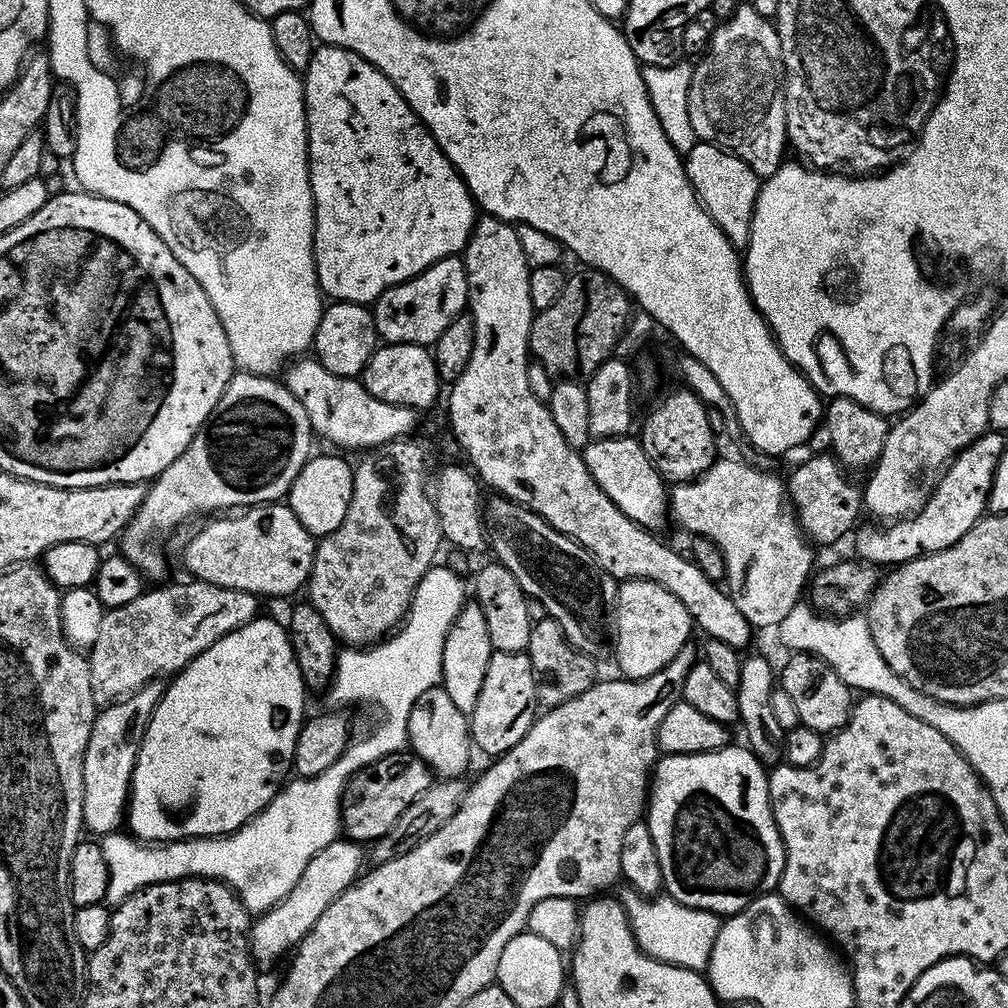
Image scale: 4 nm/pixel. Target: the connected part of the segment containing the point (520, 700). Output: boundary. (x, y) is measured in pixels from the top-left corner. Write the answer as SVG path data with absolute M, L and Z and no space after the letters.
M493 651L486 666L486 678L482 678L482 690L478 690L478 706L470 714L473 745L488 758L502 756L522 742L537 715L536 672L527 652Z

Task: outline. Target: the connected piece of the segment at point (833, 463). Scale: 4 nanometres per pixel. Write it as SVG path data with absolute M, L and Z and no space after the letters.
M825 454L802 461L793 470L792 477L787 477L787 499L796 507L794 515L801 532L813 545L838 543L844 535L847 537L857 527L856 519L859 518L860 512L862 516L861 485L848 484L843 474L845 475L840 461L831 454Z

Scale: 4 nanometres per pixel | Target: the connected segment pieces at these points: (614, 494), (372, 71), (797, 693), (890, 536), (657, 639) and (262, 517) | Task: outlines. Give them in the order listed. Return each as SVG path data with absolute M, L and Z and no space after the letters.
M611 436L605 440L591 439L582 449L582 455L594 482L609 496L614 506L642 528L659 529L660 519L669 515L669 493L666 481L656 469L653 460L644 453L639 439L627 436Z
M331 46L317 47L310 58L308 71L303 73L304 117L308 123L308 173L312 187L312 201L316 207L316 225L314 226L314 258L316 259L316 277L320 283L321 293L336 302L346 304L371 305L390 286L406 282L436 264L442 258L463 253L472 227L478 219L478 208L471 192L464 184L464 179L456 171L455 166L446 158L446 154L438 146L438 142L428 132L428 128L417 118L414 110L406 102L406 98L370 62L363 60L356 52L345 48Z
M792 652L785 662L784 669L779 669L778 686L786 690L793 706L798 710L800 723L810 730L821 734L831 734L844 727L850 718L854 703L853 689L822 658L809 652Z
M989 430L973 444L962 449L943 469L940 479L936 481L936 489L932 491L922 510L914 515L887 526L872 523L873 525L868 524L865 528L857 527L851 537L852 544L856 547L855 555L865 564L895 566L954 546L954 542L958 542L958 538L962 538L962 534L966 534L966 530L970 530L970 526L974 526L985 515L994 474L1006 450L1004 440L1005 433Z
M625 580L617 587L616 590L616 626L614 629L614 657L616 656L616 664L620 667L619 675L629 680L641 680L650 674L654 674L658 670L662 670L662 666L666 666L678 654L678 650L682 650L682 646L689 643L688 636L694 632L694 625L690 614L686 610L686 606L682 606L682 602L678 602L678 598L674 598L674 594L670 594L670 590L666 590L658 582L653 580Z
M287 503L249 506L239 514L224 514L204 523L208 522L184 548L184 564L195 579L252 592L258 598L288 596L307 585L317 541Z

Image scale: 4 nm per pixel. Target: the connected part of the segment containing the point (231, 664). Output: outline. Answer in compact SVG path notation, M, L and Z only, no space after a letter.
M257 618L235 628L230 634L218 638L202 654L198 654L186 667L171 677L165 687L164 696L158 702L154 714L150 718L150 726L144 735L142 746L138 750L138 758L132 775L132 791L126 809L126 824L131 835L145 842L167 842L169 840L187 840L197 836L226 836L237 832L247 821L259 816L264 807L276 797L285 783L284 775L292 768L294 746L298 742L298 734L306 719L304 712L304 679L298 670L298 662L294 658L294 650L290 646L287 627L276 620Z

